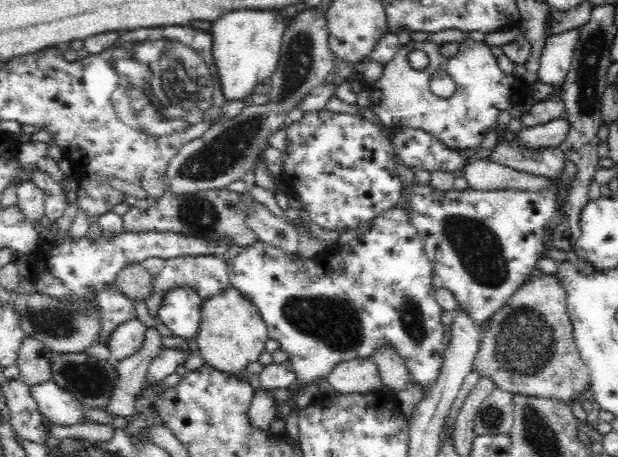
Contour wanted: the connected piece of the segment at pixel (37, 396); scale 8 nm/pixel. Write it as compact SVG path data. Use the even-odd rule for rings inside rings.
M54 381L32 385L30 394L38 405L39 412L52 424L82 426L87 422L87 412L70 392L60 388Z

